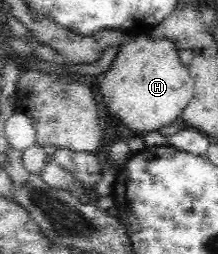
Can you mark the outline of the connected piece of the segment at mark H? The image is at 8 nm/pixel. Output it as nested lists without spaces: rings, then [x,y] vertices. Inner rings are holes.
[[[139,35],[134,42],[119,47],[111,67],[97,77],[95,89],[100,100],[104,100],[108,114],[128,130],[140,134],[174,124],[194,99],[195,82],[180,61],[174,43]]]

